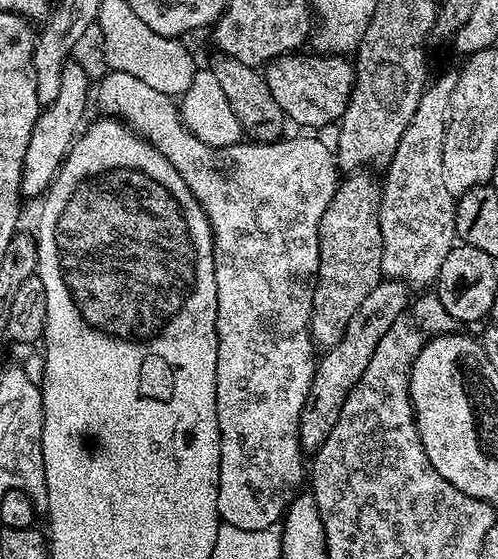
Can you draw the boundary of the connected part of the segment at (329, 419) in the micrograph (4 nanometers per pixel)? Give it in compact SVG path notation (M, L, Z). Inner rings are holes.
M380 281L373 293L365 297L361 309L353 313L349 325L345 325L345 333L337 345L326 348L318 360L315 376L309 389L309 397L305 397L305 409L301 409L299 422L299 445L304 452L314 453L333 433L333 425L337 425L341 409L349 397L349 393L357 385L361 373L365 373L369 360L373 357L373 349L377 349L377 341L389 333L389 325L401 317L401 313L409 306L408 288L394 281Z

